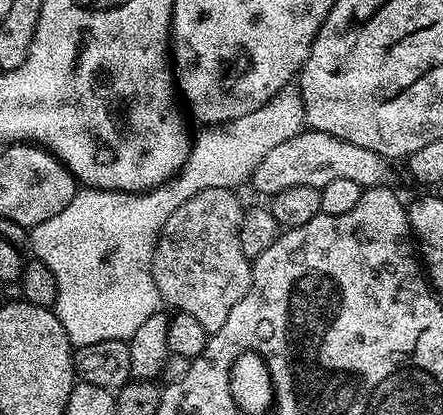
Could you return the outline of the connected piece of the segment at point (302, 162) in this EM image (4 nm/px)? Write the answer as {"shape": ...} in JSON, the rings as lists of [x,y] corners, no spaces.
{"shape":[[[305,128],[298,136],[290,136],[290,140],[276,145],[265,156],[262,164],[258,164],[258,168],[252,173],[250,186],[265,196],[295,186],[309,186],[319,190],[333,180],[354,180],[365,188],[383,186],[389,181],[388,166],[389,159],[383,158],[378,152],[370,152],[370,148],[361,148],[358,144],[350,144],[350,140],[338,140],[338,136]]]}

